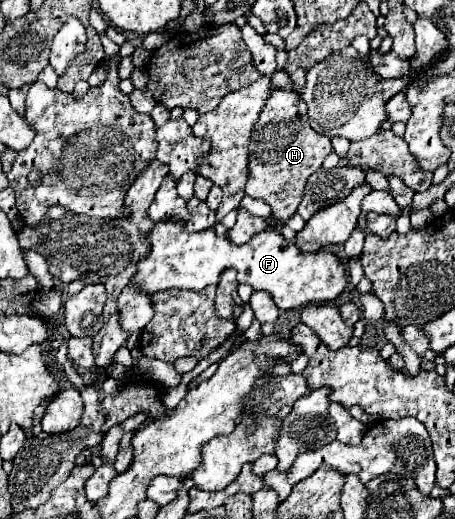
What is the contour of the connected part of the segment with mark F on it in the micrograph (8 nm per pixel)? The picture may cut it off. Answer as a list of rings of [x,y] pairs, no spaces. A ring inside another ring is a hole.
[[[159,220],[143,240],[149,244],[149,252],[137,262],[131,286],[145,294],[169,288],[201,290],[209,284],[217,284],[219,274],[225,268],[237,270],[239,284],[249,284],[253,290],[269,292],[275,306],[281,310],[335,300],[347,286],[345,270],[335,254],[301,254],[293,242],[273,230],[255,234],[247,244],[235,246],[225,236],[217,236],[213,228],[203,232],[185,232],[175,220]]]

